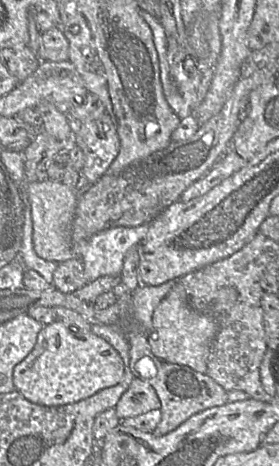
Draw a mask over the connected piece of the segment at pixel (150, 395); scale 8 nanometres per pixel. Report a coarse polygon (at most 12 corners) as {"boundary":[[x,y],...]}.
{"boundary":[[133,377],[114,409],[124,420],[161,403],[149,383]]}

